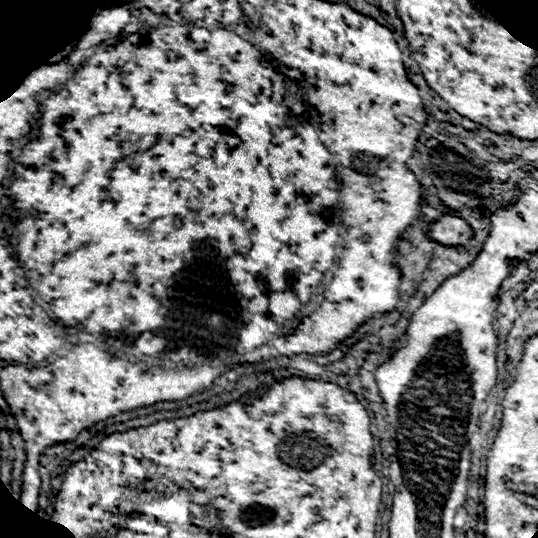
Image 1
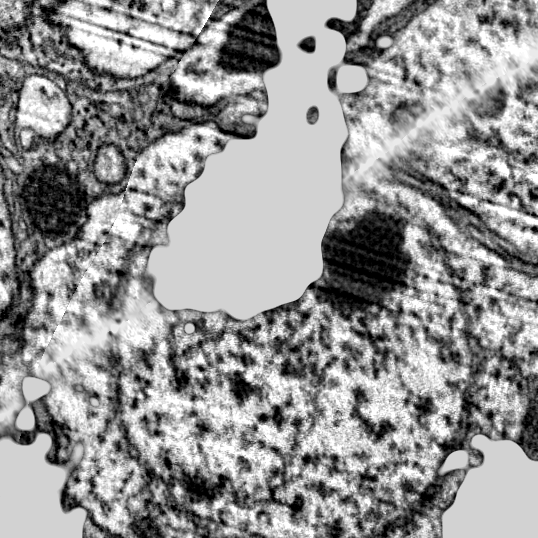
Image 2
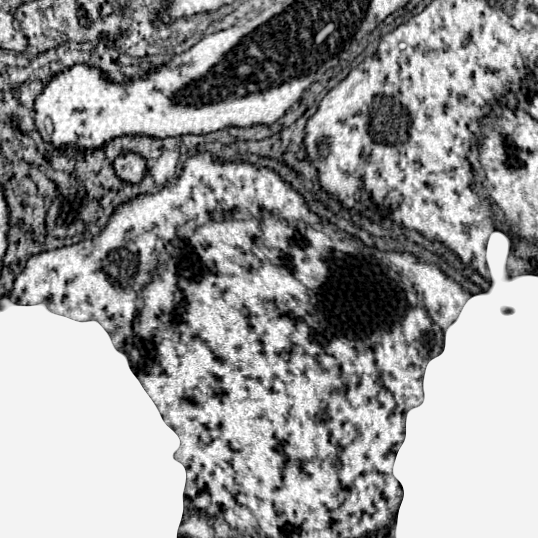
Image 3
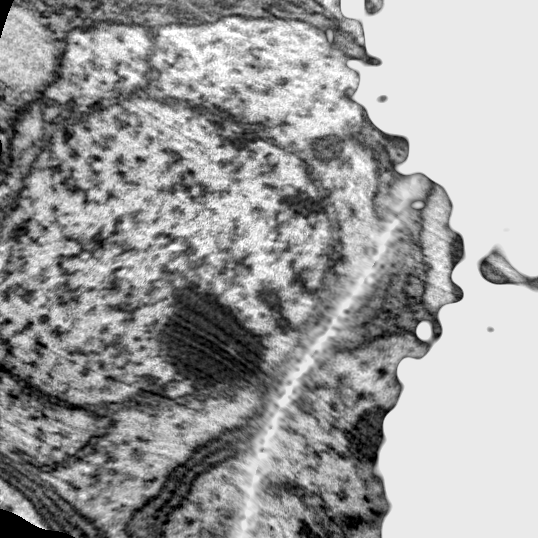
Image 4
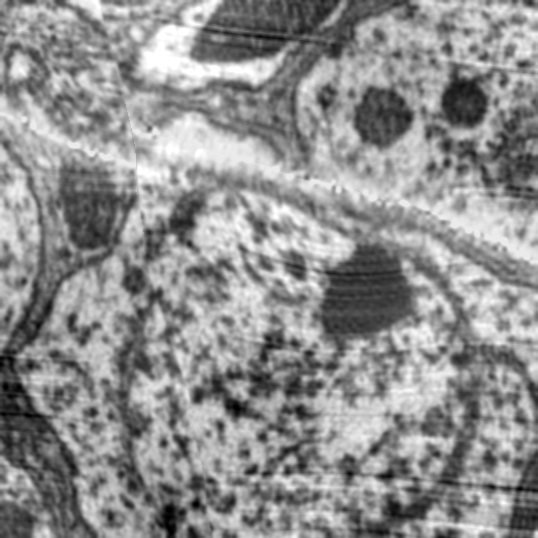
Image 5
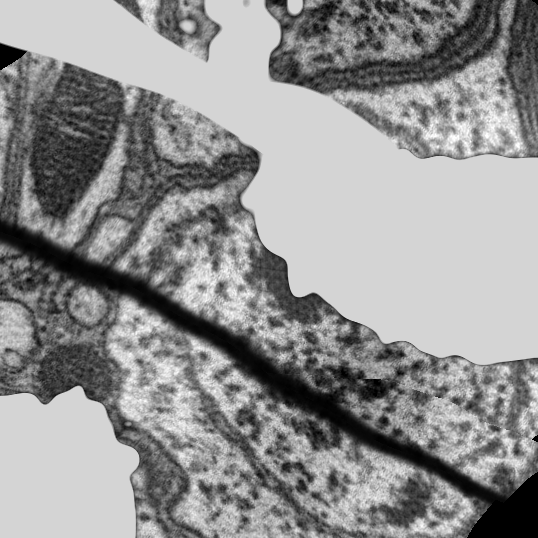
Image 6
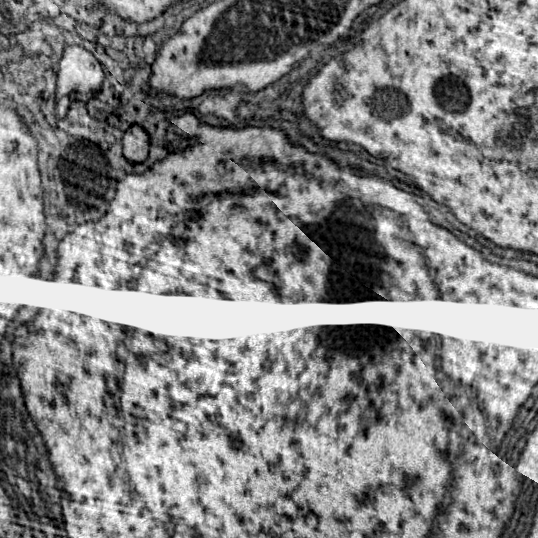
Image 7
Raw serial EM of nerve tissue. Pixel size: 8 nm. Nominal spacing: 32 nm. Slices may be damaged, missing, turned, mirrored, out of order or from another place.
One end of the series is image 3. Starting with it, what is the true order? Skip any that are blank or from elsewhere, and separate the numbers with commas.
3, 4, 1, 5, 7, 2, 6

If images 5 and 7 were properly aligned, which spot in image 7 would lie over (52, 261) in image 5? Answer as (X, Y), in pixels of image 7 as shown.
(52, 221)

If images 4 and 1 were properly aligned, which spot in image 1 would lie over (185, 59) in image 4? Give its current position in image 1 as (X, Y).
(294, 25)

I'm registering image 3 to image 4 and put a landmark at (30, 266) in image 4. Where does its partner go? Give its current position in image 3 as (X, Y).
(319, 503)

